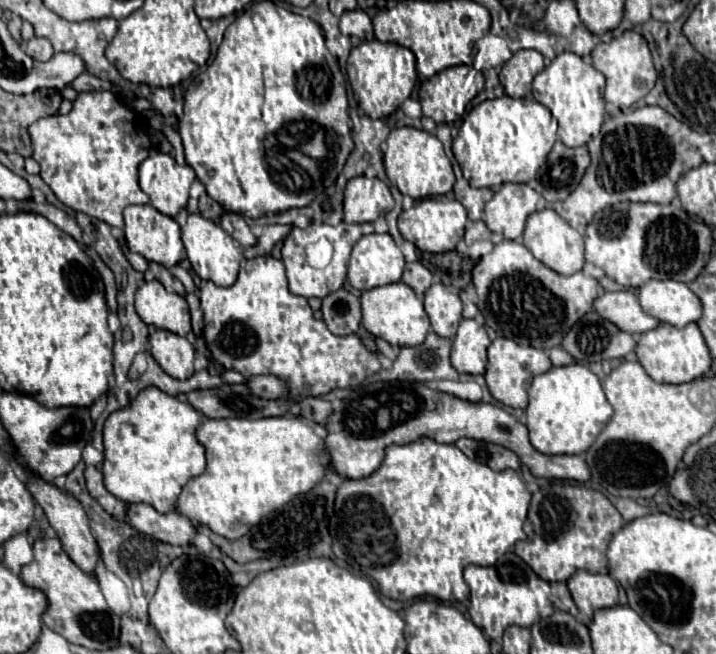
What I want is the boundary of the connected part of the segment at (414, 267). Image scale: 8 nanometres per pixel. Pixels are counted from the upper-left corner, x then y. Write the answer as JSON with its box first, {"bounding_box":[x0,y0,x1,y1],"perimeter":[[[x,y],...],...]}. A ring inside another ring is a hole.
{"bounding_box":[401,261,431,299],"perimeter":[[[419,261],[407,263],[401,281],[407,283],[417,293],[417,297],[421,299],[423,293],[431,287],[431,271],[427,267],[423,267]]]}

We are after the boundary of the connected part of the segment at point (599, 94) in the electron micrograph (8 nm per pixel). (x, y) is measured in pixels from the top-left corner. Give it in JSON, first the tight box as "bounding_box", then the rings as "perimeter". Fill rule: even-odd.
{"bounding_box":[533,51,605,147],"perimeter":[[[565,51],[551,61],[545,71],[533,79],[533,97],[545,105],[559,123],[557,135],[567,147],[581,147],[595,133],[599,133],[605,119],[605,77],[593,65],[585,63],[579,55]]]}

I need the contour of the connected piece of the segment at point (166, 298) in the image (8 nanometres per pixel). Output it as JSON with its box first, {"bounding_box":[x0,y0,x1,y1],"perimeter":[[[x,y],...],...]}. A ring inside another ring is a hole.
{"bounding_box":[135,279,191,337],"perimeter":[[[149,279],[139,287],[135,309],[147,325],[167,329],[181,337],[191,333],[191,315],[185,297],[169,293],[157,279]]]}

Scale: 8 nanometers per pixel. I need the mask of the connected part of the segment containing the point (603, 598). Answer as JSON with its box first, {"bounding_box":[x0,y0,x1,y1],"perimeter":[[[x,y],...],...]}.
{"bounding_box":[567,571,617,625],"perimeter":[[[579,571],[567,581],[567,585],[575,605],[579,607],[577,619],[585,625],[591,623],[591,617],[597,609],[617,605],[617,583],[609,575]]]}

